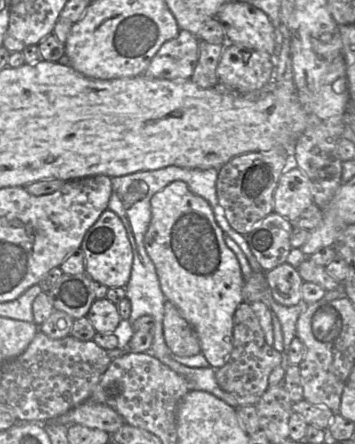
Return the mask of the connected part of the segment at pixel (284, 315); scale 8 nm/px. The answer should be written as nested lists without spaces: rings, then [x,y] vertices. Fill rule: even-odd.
[[[269,286],[266,288],[266,299],[263,303],[271,309],[273,314],[277,316],[281,325],[281,330],[283,334],[283,351],[281,352],[281,366],[284,368],[284,370],[286,370],[286,368],[289,366],[287,362],[289,347],[291,341],[296,337],[296,324],[298,317],[304,308],[304,304],[301,303],[299,305],[290,307],[278,304],[274,300]]]

